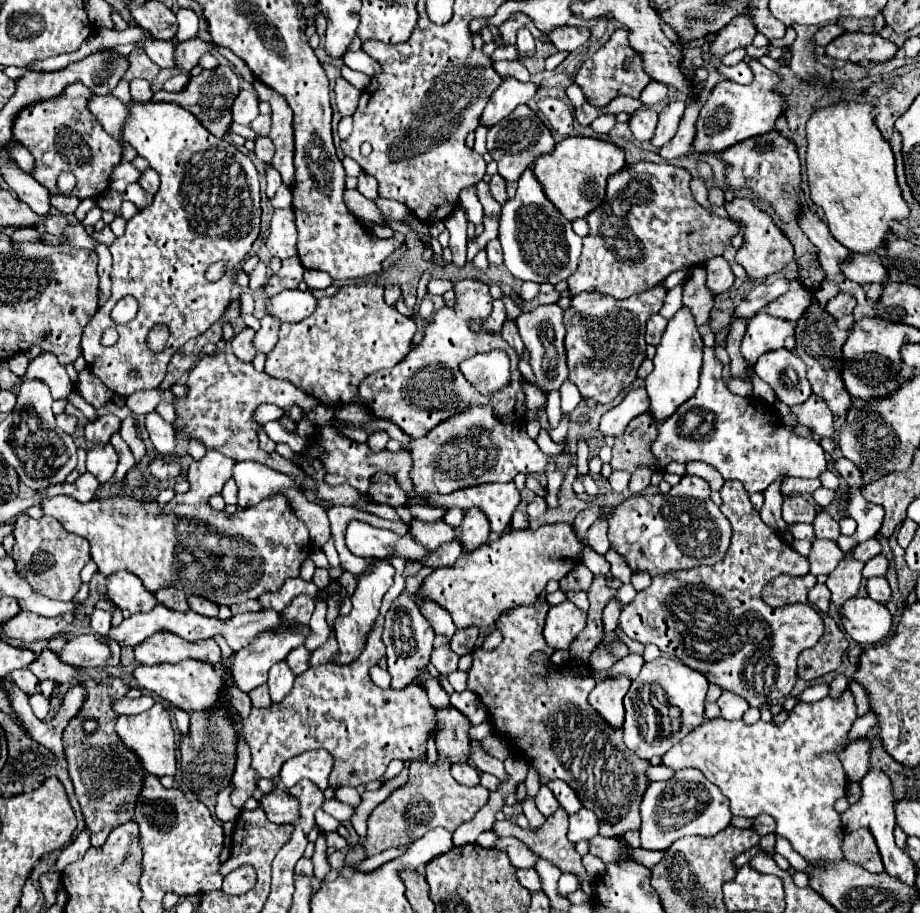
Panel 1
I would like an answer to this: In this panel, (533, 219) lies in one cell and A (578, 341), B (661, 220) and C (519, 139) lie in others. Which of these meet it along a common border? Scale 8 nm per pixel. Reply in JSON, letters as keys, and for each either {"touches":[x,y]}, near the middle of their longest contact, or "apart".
{"A":"apart","B":{"touches":[578,261]},"C":{"touches":[522,173]}}

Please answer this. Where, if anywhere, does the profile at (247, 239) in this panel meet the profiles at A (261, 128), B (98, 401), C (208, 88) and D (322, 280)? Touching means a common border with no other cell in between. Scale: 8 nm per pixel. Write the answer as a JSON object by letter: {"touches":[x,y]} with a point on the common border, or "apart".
{"A":"apart","B":{"touches":[101,381]},"C":{"touches":[192,114]},"D":"apart"}

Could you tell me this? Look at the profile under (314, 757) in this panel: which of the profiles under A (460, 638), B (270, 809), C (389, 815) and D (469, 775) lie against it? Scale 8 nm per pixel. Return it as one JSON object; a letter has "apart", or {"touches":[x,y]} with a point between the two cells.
{"A":"apart","B":{"touches":[282,786]},"C":"apart","D":"apart"}

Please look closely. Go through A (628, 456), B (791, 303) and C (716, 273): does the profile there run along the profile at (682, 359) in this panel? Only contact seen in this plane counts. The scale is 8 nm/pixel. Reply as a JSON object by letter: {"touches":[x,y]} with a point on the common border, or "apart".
{"A":{"touches":[652,417]},"B":"apart","C":"apart"}

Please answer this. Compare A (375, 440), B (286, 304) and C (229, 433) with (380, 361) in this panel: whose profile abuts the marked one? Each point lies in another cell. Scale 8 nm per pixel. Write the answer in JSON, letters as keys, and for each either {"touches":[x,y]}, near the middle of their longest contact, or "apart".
{"A":"apart","B":{"touches":[303,318]},"C":{"touches":[294,384]}}

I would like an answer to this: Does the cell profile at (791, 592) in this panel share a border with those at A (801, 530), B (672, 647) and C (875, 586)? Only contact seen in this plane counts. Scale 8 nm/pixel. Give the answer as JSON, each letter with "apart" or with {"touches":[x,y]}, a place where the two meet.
{"A":"apart","B":{"touches":[786,605]},"C":"apart"}

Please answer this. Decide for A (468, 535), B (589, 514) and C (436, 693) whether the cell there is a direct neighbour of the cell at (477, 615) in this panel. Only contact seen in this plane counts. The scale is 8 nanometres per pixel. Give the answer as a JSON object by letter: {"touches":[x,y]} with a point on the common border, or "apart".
{"A":{"touches":[476,547]},"B":{"touches":[576,536]},"C":"apart"}

